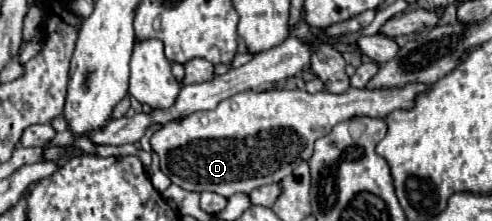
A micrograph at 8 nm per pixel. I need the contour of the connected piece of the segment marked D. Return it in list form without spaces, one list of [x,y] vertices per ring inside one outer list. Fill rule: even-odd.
[[[405,85],[403,89],[377,89],[377,91],[349,89],[343,95],[333,95],[327,91],[311,95],[305,89],[243,91],[229,99],[223,99],[211,111],[199,111],[177,121],[169,121],[151,135],[149,143],[151,149],[159,155],[161,171],[171,179],[171,183],[183,187],[185,191],[195,191],[195,193],[213,191],[227,199],[235,193],[249,195],[251,189],[279,183],[295,169],[295,165],[307,161],[313,153],[315,139],[323,137],[323,133],[329,133],[337,123],[359,115],[385,117],[395,109],[409,109],[415,101],[415,93],[419,93],[419,89],[425,87],[427,85]]]

